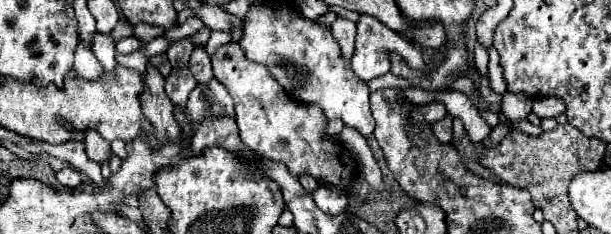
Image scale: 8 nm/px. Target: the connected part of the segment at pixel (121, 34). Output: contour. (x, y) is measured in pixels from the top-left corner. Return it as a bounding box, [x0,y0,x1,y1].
[111,20,133,43]

